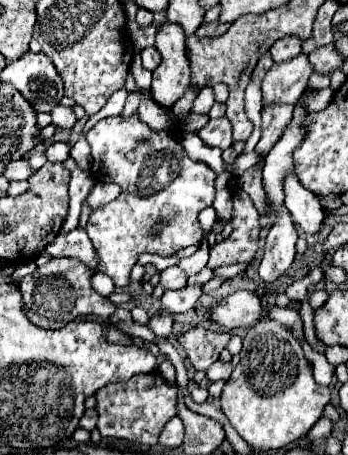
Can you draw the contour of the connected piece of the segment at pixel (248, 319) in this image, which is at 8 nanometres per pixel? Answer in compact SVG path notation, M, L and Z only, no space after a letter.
M234 291L210 305L210 319L226 329L250 329L264 317L268 315L262 309L260 297L252 291Z

